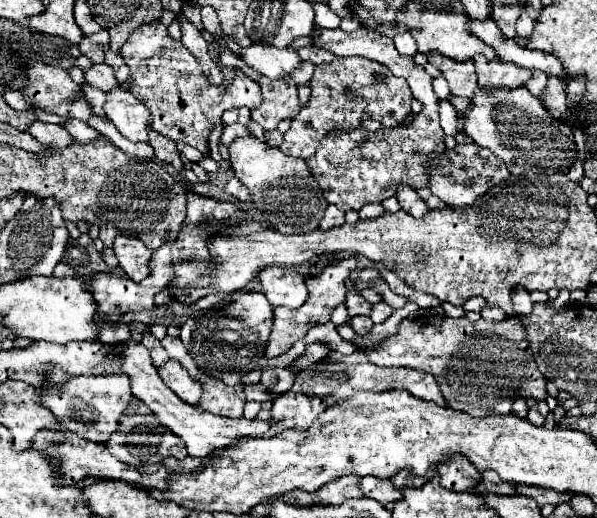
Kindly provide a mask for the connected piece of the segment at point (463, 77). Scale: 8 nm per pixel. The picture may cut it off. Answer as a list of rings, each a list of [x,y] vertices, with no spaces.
[[[431,50],[427,54],[429,62],[441,70],[441,74],[445,76],[451,94],[461,96],[461,98],[471,98],[475,88],[477,88],[477,74],[475,74],[475,66],[473,60],[467,62],[451,62],[451,58],[439,54],[437,50]]]

